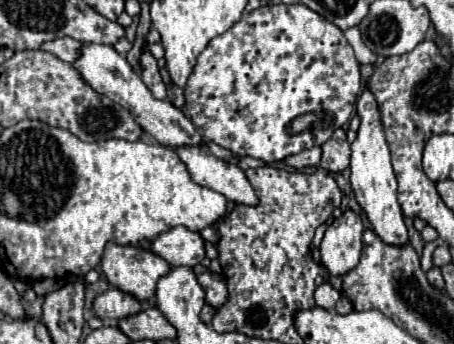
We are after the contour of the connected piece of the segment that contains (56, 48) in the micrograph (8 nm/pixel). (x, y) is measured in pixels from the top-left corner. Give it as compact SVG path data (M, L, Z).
M60 37L60 39L54 39L54 41L42 43L40 49L56 55L58 59L62 59L66 63L72 63L78 57L78 47L80 47L78 41L74 41L70 37Z

